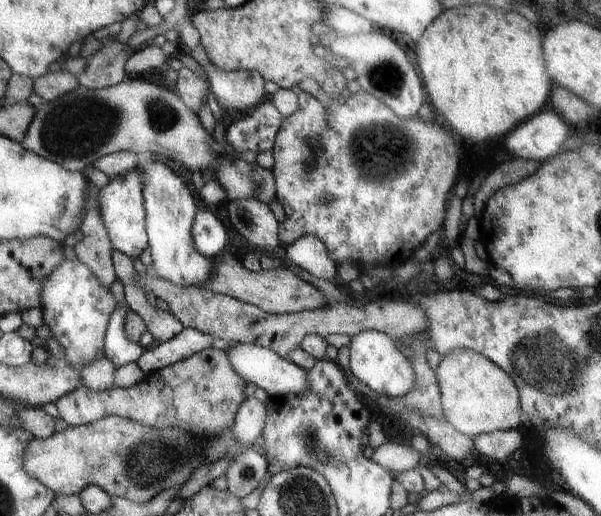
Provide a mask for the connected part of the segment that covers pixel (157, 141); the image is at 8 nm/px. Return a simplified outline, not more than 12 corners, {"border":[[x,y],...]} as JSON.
{"border":[[126,77],[37,110],[21,147],[74,172],[116,151],[275,199],[173,91]]}

